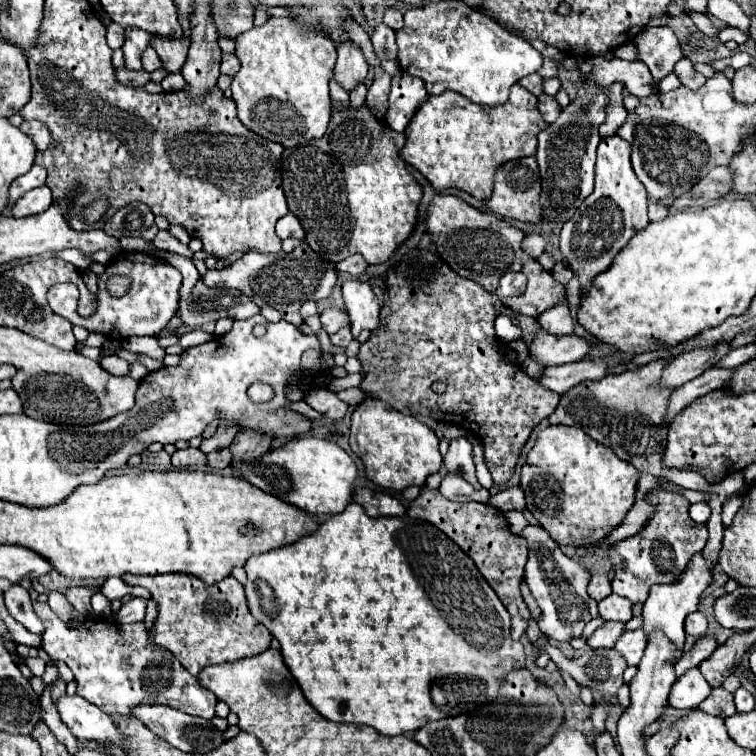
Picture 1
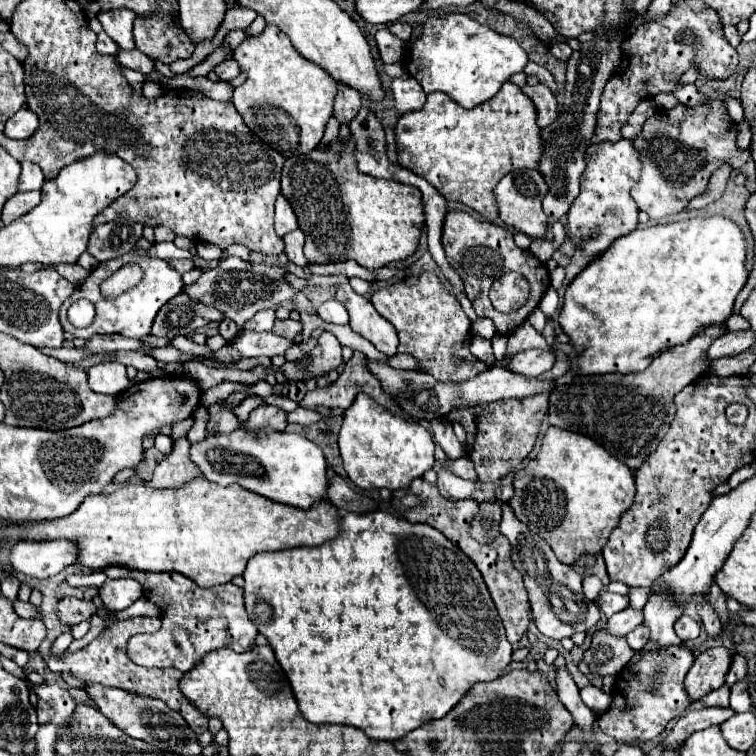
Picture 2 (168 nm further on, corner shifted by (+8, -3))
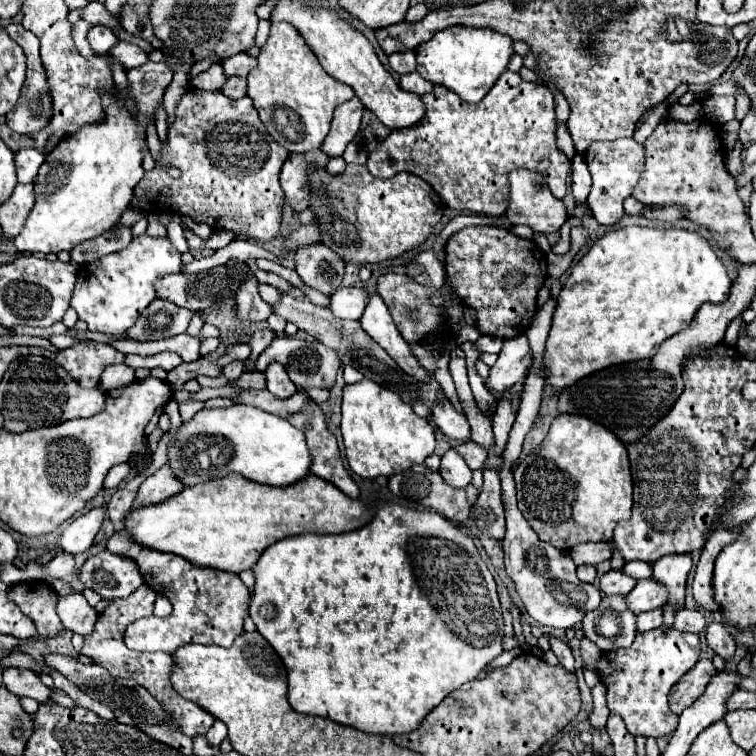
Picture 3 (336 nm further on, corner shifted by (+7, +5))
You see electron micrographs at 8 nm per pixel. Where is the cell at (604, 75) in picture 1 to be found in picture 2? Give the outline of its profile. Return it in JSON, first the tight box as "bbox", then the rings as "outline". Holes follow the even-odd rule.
{"bbox":[674,84,706,106],"outline":[[[676,84],[674,96],[676,96],[680,102],[688,102],[688,106],[696,106],[696,102],[704,102],[704,98],[706,98],[702,92],[696,90],[694,84],[688,84],[688,86]]]}

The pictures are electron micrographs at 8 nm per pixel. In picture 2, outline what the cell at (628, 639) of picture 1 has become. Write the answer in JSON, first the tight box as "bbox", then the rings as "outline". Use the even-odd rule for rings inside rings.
{"bbox":[626,626,650,650],"outline":[[[638,626],[638,628],[634,628],[628,636],[626,636],[626,640],[628,640],[628,644],[630,644],[630,648],[632,650],[642,650],[644,646],[646,646],[646,642],[650,640],[648,638],[648,628],[646,626]]]}

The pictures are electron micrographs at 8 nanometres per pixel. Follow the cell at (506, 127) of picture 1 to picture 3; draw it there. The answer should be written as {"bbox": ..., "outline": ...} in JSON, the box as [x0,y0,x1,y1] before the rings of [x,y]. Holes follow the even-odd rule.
{"bbox":[367,70,571,216],"outline":[[[505,70],[479,104],[463,102],[457,94],[453,94],[443,86],[435,86],[433,92],[421,96],[421,100],[425,102],[427,108],[421,122],[405,130],[393,130],[381,142],[381,150],[375,150],[369,156],[367,168],[373,176],[387,178],[401,170],[417,174],[427,184],[433,186],[433,190],[443,198],[443,202],[449,208],[483,212],[489,216],[501,216],[505,212],[507,198],[509,198],[507,174],[515,168],[531,168],[545,174],[545,180],[549,180],[551,194],[559,200],[565,196],[571,160],[557,148],[555,102],[553,102],[553,94],[545,84],[525,82],[519,74]]]}

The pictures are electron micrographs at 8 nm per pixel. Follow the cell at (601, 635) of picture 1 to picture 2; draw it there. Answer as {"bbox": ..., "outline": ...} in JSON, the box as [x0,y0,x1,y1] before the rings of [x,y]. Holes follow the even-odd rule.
{"bbox":[606,606,644,636],"outline":[[[628,606],[626,610],[620,610],[620,614],[614,614],[612,618],[608,618],[606,630],[616,634],[616,636],[626,636],[632,628],[640,626],[642,620],[644,620],[642,610],[634,610]]]}

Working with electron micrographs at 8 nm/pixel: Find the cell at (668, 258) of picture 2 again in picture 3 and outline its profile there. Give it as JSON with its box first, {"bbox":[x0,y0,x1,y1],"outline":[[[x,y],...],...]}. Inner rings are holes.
{"bbox":[545,226,733,392],"outline":[[[625,226],[607,232],[599,238],[587,256],[583,256],[571,270],[555,308],[555,318],[545,346],[545,374],[547,382],[559,392],[583,376],[597,370],[651,358],[659,344],[687,328],[693,314],[703,304],[721,304],[729,298],[733,280],[727,274],[723,260],[715,254],[709,242],[699,234],[685,228],[649,228]]]}

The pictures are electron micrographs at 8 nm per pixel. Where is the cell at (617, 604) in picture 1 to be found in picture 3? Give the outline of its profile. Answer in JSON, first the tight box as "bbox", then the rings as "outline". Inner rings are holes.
{"bbox":[599,570,637,596],"outline":[[[609,570],[601,580],[599,580],[599,588],[605,596],[627,596],[629,590],[633,590],[633,586],[637,584],[637,580],[629,578],[627,574],[623,574],[621,570]]]}

